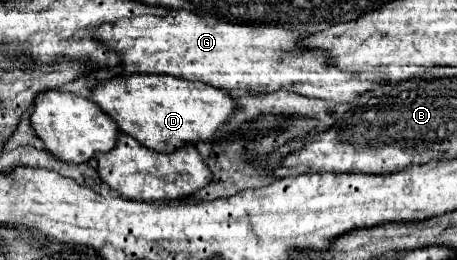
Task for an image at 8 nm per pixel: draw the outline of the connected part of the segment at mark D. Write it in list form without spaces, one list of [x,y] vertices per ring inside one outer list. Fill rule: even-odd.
[[[118,74],[108,82],[98,84],[92,90],[92,100],[108,114],[116,120],[118,128],[124,134],[130,134],[132,138],[136,138],[138,142],[142,142],[144,146],[148,146],[150,150],[156,152],[172,152],[178,150],[186,144],[196,144],[196,142],[212,142],[216,132],[230,120],[230,116],[234,114],[234,110],[238,108],[238,102],[220,88],[214,88],[210,84],[202,84],[202,82],[190,82],[190,80],[182,80],[170,74]]]

